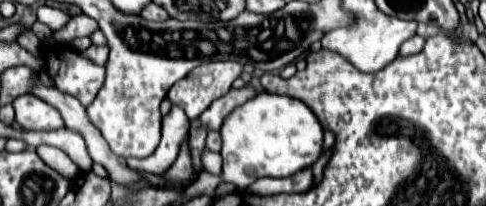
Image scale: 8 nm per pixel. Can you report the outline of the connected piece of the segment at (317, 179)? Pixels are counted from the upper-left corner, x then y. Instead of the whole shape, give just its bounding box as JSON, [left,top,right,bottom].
[312,147,333,187]

